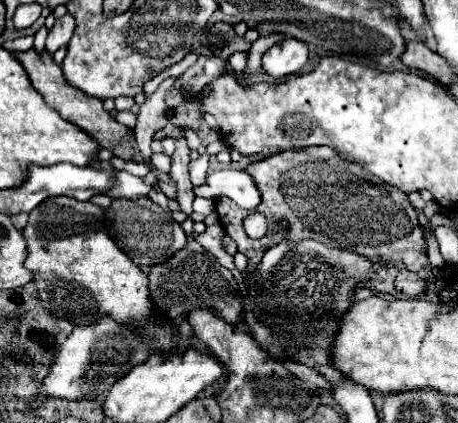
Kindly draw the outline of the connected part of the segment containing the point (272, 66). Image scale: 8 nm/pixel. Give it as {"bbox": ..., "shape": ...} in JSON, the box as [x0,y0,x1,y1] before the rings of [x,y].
{"bbox":[265,39,307,79],"shape":[[[285,39],[265,53],[265,73],[273,79],[283,79],[301,71],[307,63],[307,45],[297,39]]]}

